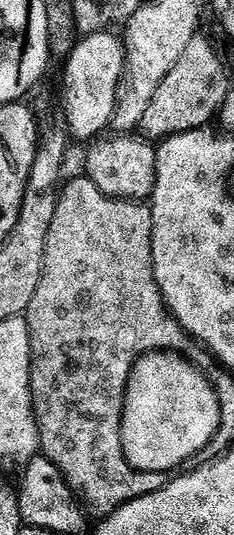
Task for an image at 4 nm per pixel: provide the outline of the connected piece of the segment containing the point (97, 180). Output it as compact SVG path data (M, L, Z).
M140 134L108 135L87 145L88 153L84 156L84 168L88 171L85 172L86 179L94 182L94 186L107 196L119 200L147 201L156 181L156 148L153 141Z

